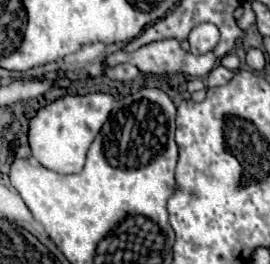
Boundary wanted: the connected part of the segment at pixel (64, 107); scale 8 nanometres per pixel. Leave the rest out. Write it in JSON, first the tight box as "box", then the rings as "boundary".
{"box":[28,93,114,173],"boundary":[[[88,93],[88,95],[64,95],[50,105],[38,109],[38,113],[28,121],[28,143],[32,155],[56,173],[80,173],[88,147],[100,133],[104,121],[110,115],[114,97],[110,93]]]}

